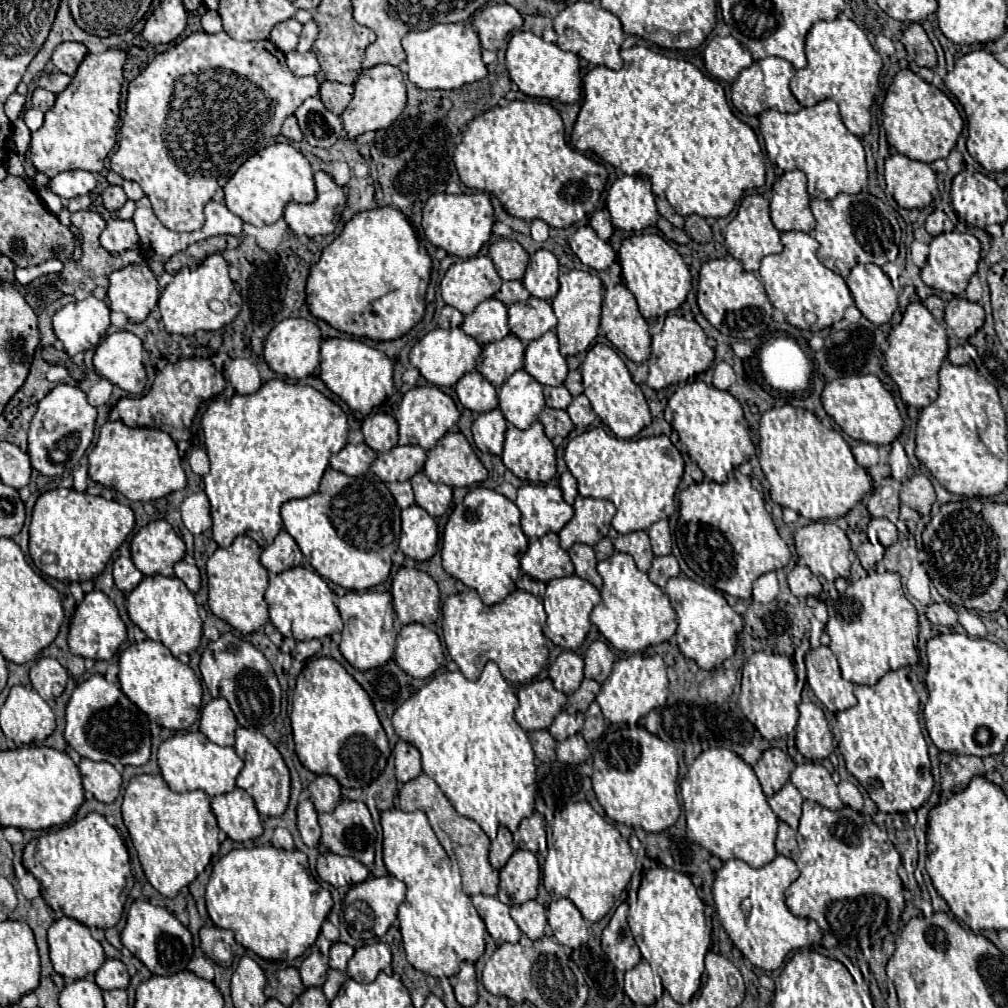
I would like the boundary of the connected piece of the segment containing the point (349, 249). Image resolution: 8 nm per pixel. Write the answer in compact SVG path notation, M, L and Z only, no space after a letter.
M378 207L354 215L344 231L324 247L320 261L312 267L306 285L306 301L310 313L338 331L372 341L392 341L408 333L424 317L424 297L430 283L432 261L424 245L418 241L406 215L394 207Z

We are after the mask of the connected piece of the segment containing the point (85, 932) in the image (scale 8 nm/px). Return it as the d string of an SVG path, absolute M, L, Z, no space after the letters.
M62 917L62 919L52 923L52 927L48 929L48 943L50 943L50 959L52 959L52 965L54 965L54 971L60 973L66 979L84 979L84 977L90 977L106 961L104 949L90 935L90 929L86 925L82 925L80 921L70 919L70 917Z

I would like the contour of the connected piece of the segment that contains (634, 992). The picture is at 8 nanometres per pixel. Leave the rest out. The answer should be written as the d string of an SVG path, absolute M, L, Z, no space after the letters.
M640 961L634 969L625 973L623 990L634 1004L654 1005L662 997L664 987L650 965Z

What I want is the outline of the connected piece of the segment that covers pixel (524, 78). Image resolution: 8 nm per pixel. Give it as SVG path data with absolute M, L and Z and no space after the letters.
M518 31L510 37L506 49L506 67L510 79L518 85L518 89L530 97L538 99L562 99L564 103L576 103L580 99L582 83L580 83L580 58L570 51L562 51L556 43L546 43L542 37Z

